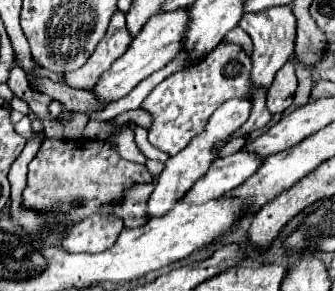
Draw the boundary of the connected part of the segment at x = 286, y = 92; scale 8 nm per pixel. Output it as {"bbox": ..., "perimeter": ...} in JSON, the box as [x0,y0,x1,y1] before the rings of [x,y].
{"bbox":[266,62,296,114],"perimeter":[[[286,62],[274,76],[274,84],[268,88],[268,100],[266,106],[270,110],[270,114],[280,114],[284,112],[292,100],[294,100],[294,92],[296,92],[296,76],[294,76],[294,66],[290,62]]]}

